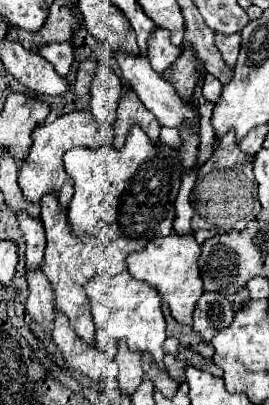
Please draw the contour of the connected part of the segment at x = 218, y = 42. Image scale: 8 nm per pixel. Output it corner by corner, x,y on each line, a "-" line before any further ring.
215,33
215,47
219,49
223,61
225,61
229,67
235,67
237,53
239,53
239,43
241,43
241,33
233,33
233,35

